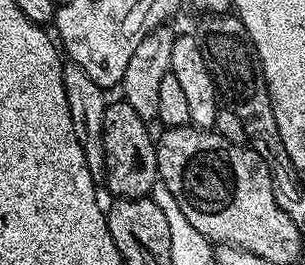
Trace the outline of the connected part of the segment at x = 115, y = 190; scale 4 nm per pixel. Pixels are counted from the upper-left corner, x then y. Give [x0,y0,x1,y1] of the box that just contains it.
[103,100,157,198]

